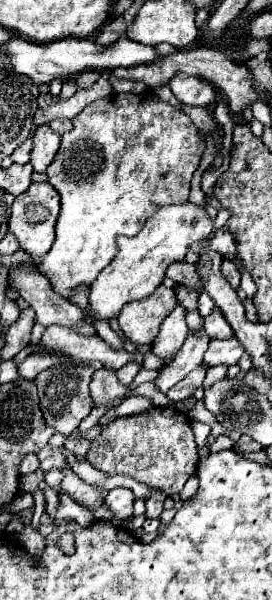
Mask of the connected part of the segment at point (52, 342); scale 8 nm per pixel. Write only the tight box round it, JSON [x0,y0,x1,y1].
[38,325,142,369]

